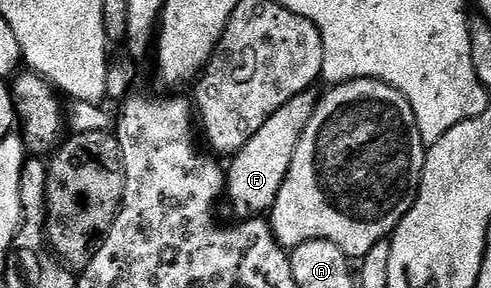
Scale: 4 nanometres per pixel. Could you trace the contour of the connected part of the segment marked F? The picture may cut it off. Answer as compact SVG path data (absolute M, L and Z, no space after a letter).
M310 90L291 98L287 106L281 106L259 130L232 157L227 168L227 201L233 207L234 217L257 218L268 213L273 207L275 198L279 198L279 190L287 178L287 170L291 170L291 158L295 158L295 150L299 146L299 138L303 138L303 130L307 130L307 122L317 109L318 93Z

